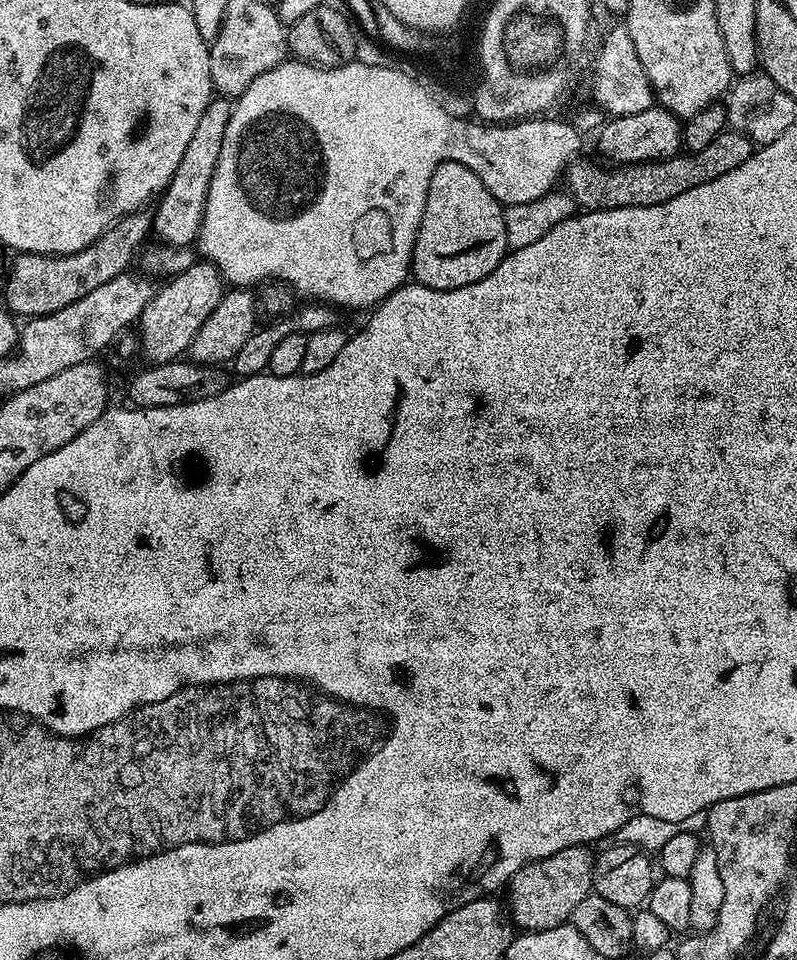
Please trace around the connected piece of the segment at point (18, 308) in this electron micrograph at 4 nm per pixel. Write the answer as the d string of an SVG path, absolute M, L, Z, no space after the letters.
M147 207L126 214L111 224L98 239L90 242L90 246L74 254L43 256L33 252L19 253L15 257L16 261L8 268L8 281L4 284L2 303L17 317L31 318L54 314L62 310L62 306L78 302L78 298L90 294L90 290L110 282L110 278L118 278L118 274L133 267L132 259L137 259L140 246L152 232L152 217L153 213Z

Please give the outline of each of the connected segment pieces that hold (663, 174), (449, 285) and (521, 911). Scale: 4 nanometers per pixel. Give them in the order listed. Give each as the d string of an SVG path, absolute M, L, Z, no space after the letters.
M725 130L703 150L677 154L665 160L605 166L585 158L576 158L565 168L563 179L568 180L567 191L584 210L597 212L611 208L658 206L662 202L670 202L670 198L678 198L678 194L686 194L686 190L694 190L694 186L702 186L702 182L714 182L714 178L726 174L726 170L734 170L734 166L742 166L753 151L754 145L748 137L740 132Z
M447 160L442 162L430 178L430 186L426 190L426 202L422 222L418 226L418 234L412 251L411 275L415 283L425 284L428 288L449 292L462 286L470 286L486 274L497 268L510 249L506 242L506 222L504 208L490 194L490 190L478 178L474 170L462 166L462 162Z
M579 844L558 850L558 854L550 854L550 858L522 866L522 870L518 870L518 874L514 874L506 885L506 908L510 913L511 923L524 932L541 932L569 923L578 902L582 902L582 898L592 892L593 863L593 849Z

